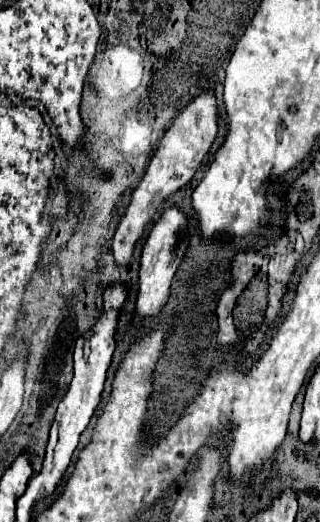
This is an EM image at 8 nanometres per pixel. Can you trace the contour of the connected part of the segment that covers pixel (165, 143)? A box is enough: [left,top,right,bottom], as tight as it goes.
[113,91,219,265]

